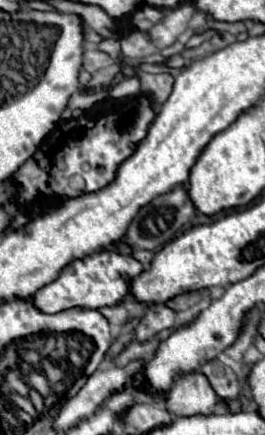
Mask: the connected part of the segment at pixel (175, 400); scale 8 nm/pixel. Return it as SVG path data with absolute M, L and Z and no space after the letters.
M201 371L183 373L183 377L175 377L175 385L171 385L165 409L173 411L179 417L199 413L211 415L217 409L217 399L219 397Z

